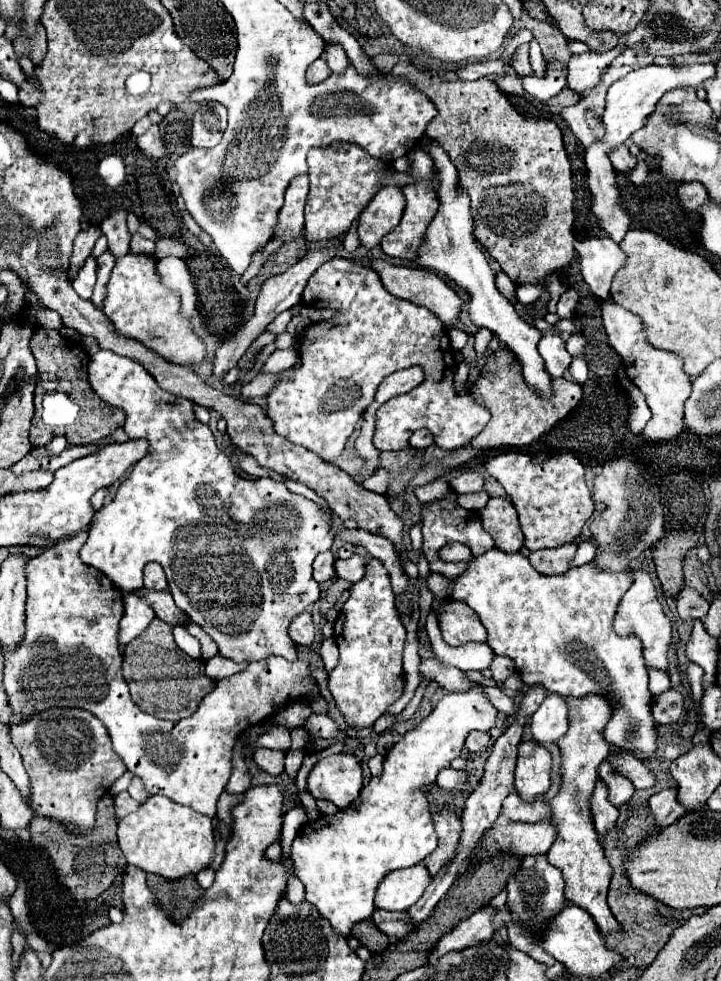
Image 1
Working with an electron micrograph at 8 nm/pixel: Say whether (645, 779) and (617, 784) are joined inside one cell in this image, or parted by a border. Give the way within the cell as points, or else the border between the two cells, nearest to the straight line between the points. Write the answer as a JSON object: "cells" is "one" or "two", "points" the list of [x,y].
{"cells":"two","points":[[620,752],[617,755],[611,755],[609,763],[617,773],[627,777],[633,783],[636,790]]}

